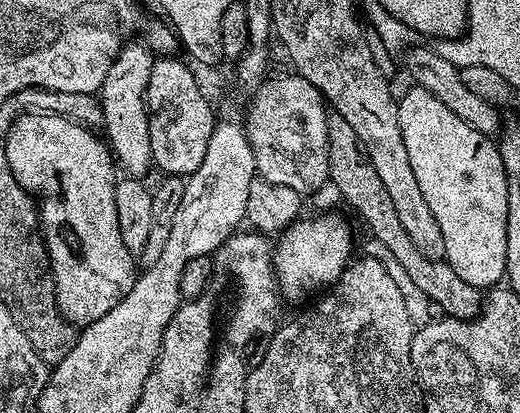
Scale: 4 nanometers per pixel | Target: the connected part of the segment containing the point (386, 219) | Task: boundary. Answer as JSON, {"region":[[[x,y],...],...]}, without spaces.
{"region":[[[336,113],[327,114],[328,123],[328,169],[330,170],[329,182],[340,189],[342,203],[350,206],[362,218],[364,226],[370,230],[369,234],[376,241],[380,241],[388,248],[388,253],[400,261],[400,266],[408,272],[408,278],[430,298],[431,304],[438,307],[443,316],[452,319],[472,319],[483,310],[484,295],[479,288],[468,285],[468,281],[460,281],[456,269],[446,264],[445,259],[425,259],[416,249],[412,239],[400,225],[400,216],[392,206],[392,197],[388,197],[388,189],[384,189],[376,169],[372,169],[370,158],[366,155],[360,137],[356,137],[356,129],[344,121]]]}

